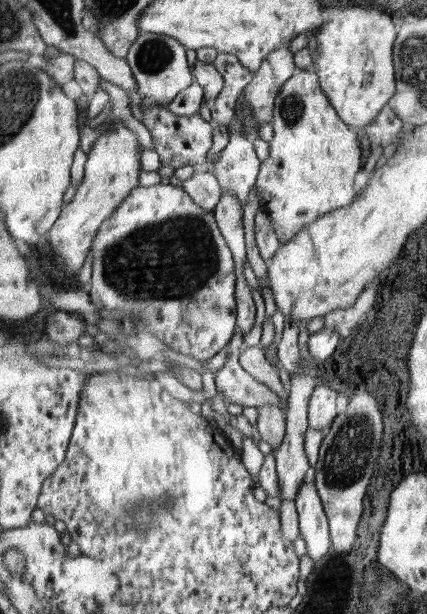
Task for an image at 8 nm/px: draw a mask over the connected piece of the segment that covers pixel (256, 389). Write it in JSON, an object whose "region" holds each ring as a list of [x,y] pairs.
{"region":[[[237,327],[228,346],[230,356],[215,376],[217,391],[225,397],[227,404],[236,403],[236,405],[242,405],[242,407],[256,408],[261,405],[276,404],[286,413],[286,402],[281,401],[277,393],[254,379],[241,366],[239,357],[244,347],[242,329]]]}

